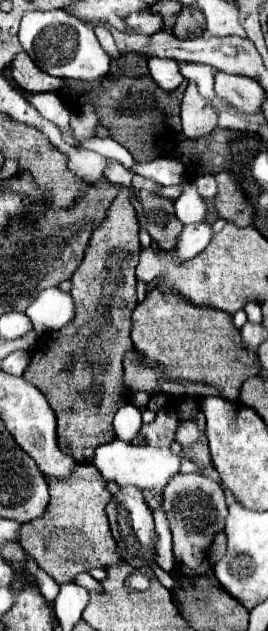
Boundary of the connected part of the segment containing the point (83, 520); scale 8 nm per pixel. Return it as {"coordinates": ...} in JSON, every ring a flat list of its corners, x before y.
{"coordinates":[[79,465,75,469,75,473,69,477,69,481,47,479,47,483,49,483,49,491,51,491,51,501,49,501,45,515,25,523,23,529,21,529,21,545,29,555,35,557,37,565,45,573,49,573,59,585,73,583,75,575,89,573,95,567,109,569,113,565,119,565,121,555,117,553,117,545,115,545,115,539,111,537,109,521,107,521,107,515,105,515,105,507,107,507,107,501,111,499,111,493,107,491,105,481,101,481,97,469,93,469,93,465]]}

